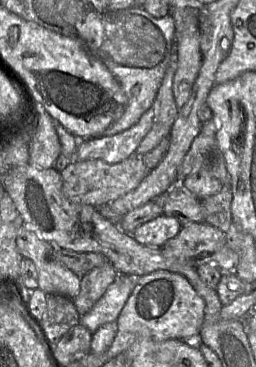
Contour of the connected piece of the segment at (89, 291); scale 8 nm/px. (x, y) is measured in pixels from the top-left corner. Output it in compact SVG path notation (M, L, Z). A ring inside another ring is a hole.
M108 262L81 277L80 291L72 299L80 316L91 310L107 288L115 281L118 274L115 267Z

